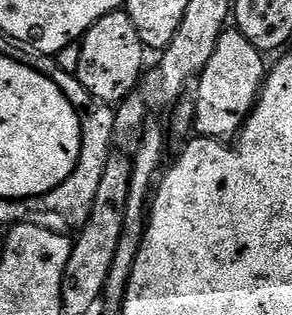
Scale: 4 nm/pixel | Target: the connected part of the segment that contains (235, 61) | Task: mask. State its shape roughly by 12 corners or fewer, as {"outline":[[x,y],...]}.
{"outline":[[224,30],[198,75],[196,135],[242,131],[265,81],[264,55]]}

